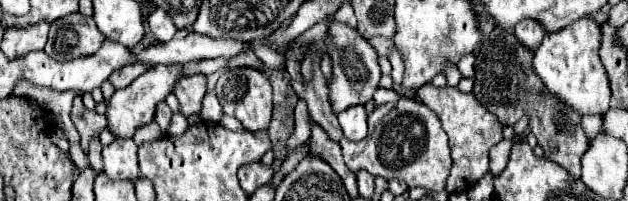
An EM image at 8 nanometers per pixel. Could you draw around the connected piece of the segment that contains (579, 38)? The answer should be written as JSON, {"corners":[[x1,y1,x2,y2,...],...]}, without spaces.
{"corners":[[583,17,559,33,545,35,543,43,537,47,533,55,533,73,541,77,549,93,581,115,605,115,609,111,611,89,605,67,599,59,599,45,599,23,593,17]]}

